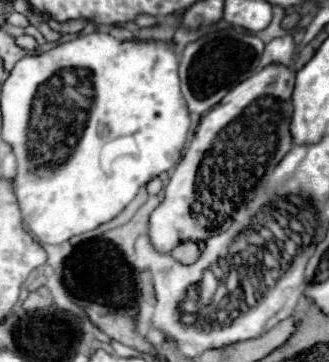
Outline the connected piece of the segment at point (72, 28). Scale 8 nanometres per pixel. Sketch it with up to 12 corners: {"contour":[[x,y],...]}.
{"contour":[[47,16],[47,24],[61,34],[79,34],[87,20],[57,22]]}

